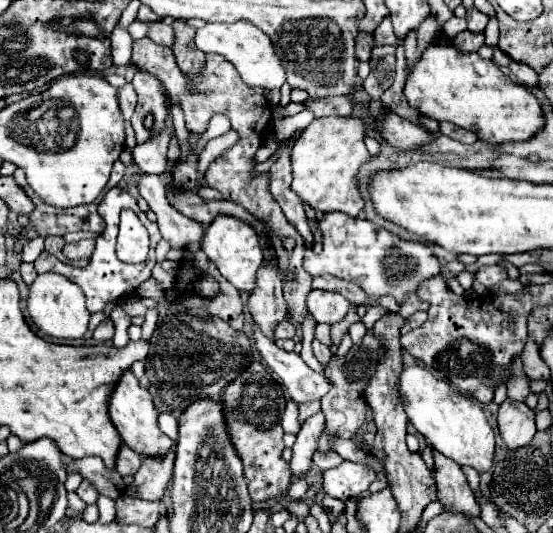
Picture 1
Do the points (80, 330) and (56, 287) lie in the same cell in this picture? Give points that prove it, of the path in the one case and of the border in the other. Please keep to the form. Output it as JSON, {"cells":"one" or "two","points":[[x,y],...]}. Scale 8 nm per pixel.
{"cells":"one","points":[[61,286]]}

